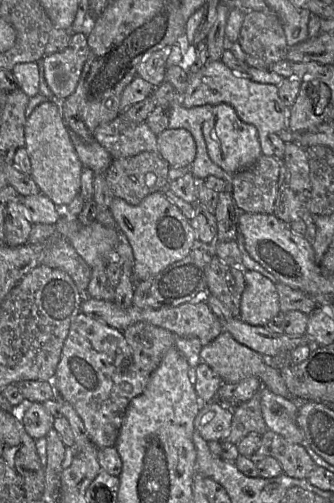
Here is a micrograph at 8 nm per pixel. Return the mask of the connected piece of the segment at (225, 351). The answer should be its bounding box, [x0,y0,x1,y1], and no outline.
[200,331,292,398]

